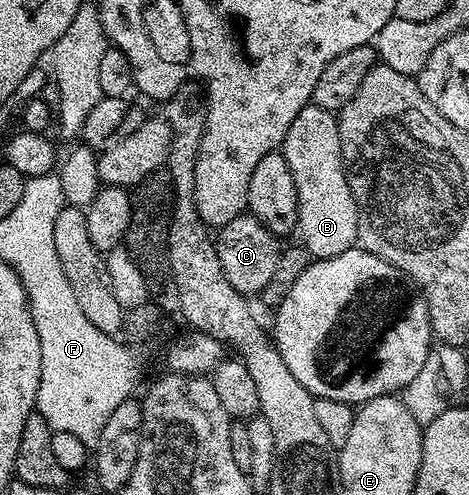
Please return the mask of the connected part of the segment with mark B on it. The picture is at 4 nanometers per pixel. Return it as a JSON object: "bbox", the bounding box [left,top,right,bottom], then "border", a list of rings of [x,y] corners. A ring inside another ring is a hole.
{"bbox":[283,105,357,259],"border":[[[312,105],[299,109],[299,117],[295,117],[291,129],[287,129],[283,154],[287,165],[291,165],[291,177],[295,177],[300,246],[306,247],[313,259],[335,257],[354,247],[357,242],[357,206],[341,160],[337,115]]]}

